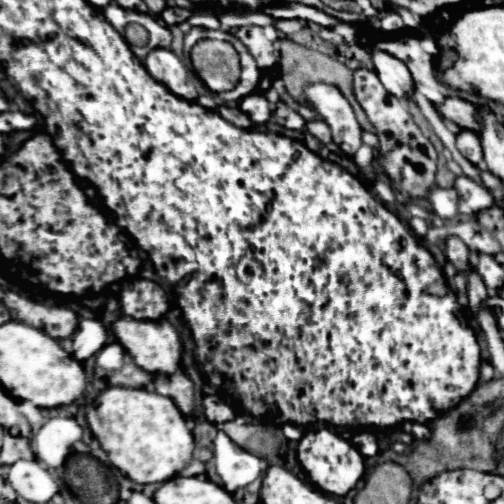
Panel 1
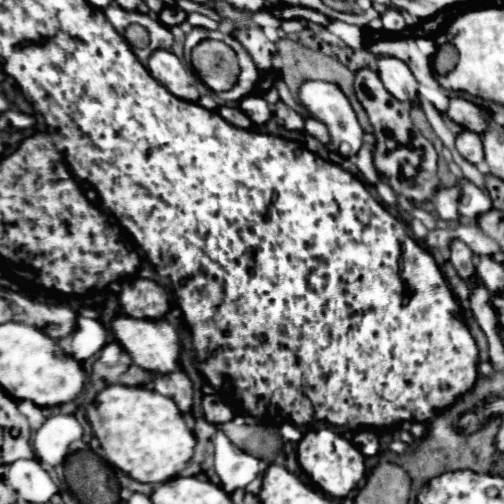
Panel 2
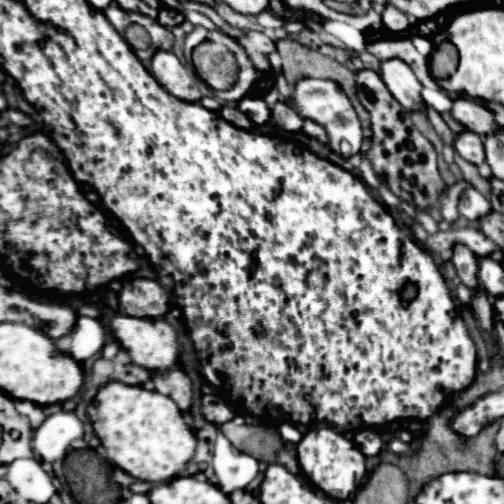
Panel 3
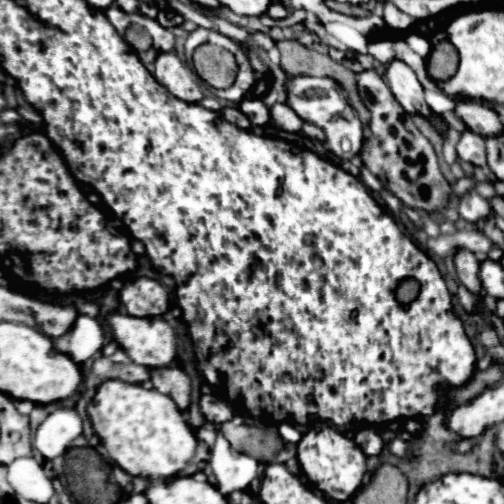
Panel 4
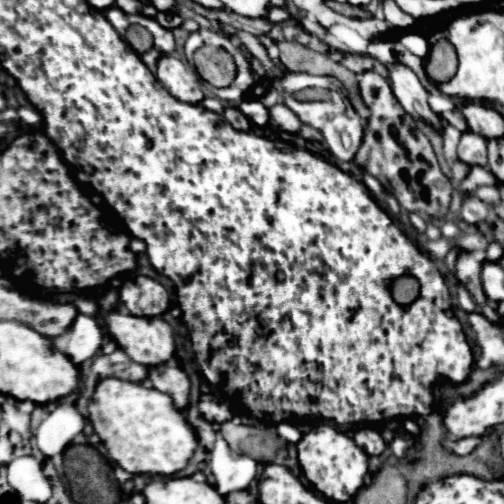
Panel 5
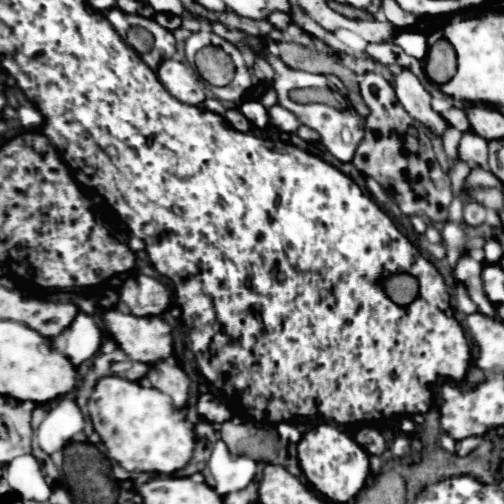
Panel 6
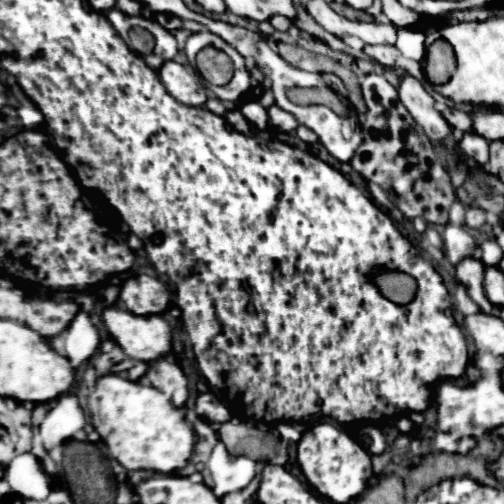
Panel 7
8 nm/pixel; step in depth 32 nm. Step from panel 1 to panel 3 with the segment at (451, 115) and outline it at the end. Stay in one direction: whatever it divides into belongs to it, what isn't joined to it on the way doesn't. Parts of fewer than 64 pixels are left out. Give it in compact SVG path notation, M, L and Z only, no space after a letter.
M456 98L450 114L464 128L468 128L480 136L492 132L498 126L494 120L494 114L488 108L484 108L482 104L474 102L474 100L468 100L468 98Z

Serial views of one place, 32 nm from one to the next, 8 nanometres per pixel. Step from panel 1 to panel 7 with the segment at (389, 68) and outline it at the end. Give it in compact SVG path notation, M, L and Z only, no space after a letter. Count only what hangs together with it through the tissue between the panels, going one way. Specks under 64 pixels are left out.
M408 74L400 76L398 96L406 110L410 112L410 116L424 128L432 142L442 142L448 136L450 124L434 108L434 98L424 90L424 86L414 76Z

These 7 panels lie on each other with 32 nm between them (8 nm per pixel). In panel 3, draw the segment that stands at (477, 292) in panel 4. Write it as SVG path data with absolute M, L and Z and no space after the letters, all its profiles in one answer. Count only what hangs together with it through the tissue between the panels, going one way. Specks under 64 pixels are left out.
M454 244L454 248L452 248L452 264L456 266L456 272L458 272L460 280L462 280L468 288L476 290L476 288L478 288L476 256L474 256L464 244Z

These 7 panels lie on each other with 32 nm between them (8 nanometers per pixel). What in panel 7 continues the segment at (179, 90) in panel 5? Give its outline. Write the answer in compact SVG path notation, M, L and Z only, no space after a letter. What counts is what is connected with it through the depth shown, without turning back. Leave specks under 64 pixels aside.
M168 60L158 70L158 76L166 90L170 92L170 96L174 96L178 102L186 106L202 106L206 102L204 84L194 70L174 60Z

